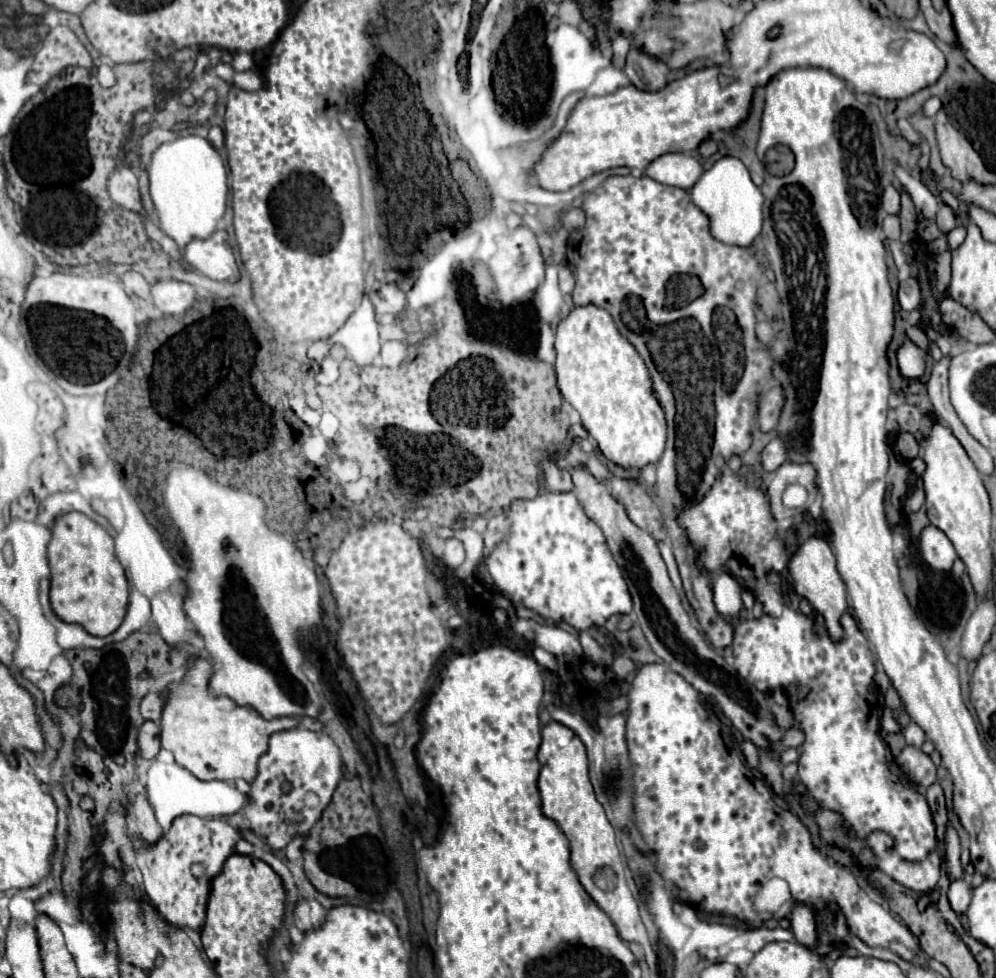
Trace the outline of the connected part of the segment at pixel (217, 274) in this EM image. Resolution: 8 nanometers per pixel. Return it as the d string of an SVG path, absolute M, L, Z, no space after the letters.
M216 231L206 241L188 243L184 249L184 259L210 279L230 283L236 283L240 279L240 271L226 231Z

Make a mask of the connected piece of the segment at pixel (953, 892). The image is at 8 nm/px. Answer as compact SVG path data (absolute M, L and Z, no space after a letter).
M960 877L960 879L956 879L956 881L950 883L948 899L950 899L952 909L954 909L958 915L962 915L962 913L968 909L970 897L972 897L970 893L972 893L972 887L964 881L964 877Z

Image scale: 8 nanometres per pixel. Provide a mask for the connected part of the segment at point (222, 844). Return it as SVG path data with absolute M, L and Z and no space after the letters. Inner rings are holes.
M182 815L178 817L170 831L154 845L142 845L142 851L136 853L136 863L144 875L144 889L146 895L150 897L154 909L158 911L158 915L172 927L178 929L192 929L196 933L202 931L204 921L206 921L206 905L208 905L208 897L210 897L210 883L216 875L220 875L226 859L234 853L234 847L238 843L238 839L242 839L240 829L234 827L232 823L224 821L224 819L204 819L204 817L196 817L196 815ZM194 863L202 863L206 867L202 877L194 877L192 875L192 865Z

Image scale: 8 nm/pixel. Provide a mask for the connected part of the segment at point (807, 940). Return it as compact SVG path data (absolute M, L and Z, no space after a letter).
M796 903L792 907L790 925L792 925L792 931L794 931L798 943L802 943L806 947L816 945L816 923L814 923L814 915L812 915L808 905Z

